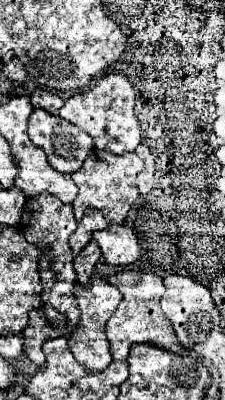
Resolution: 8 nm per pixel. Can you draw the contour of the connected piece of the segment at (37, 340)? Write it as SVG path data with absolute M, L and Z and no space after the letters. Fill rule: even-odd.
M33 311L29 313L29 323L23 331L23 351L25 355L37 365L45 365L45 355L41 351L43 343L49 341L49 339L55 339L55 337L61 337L61 335L67 335L69 329L59 329L59 327L53 327L49 325L49 321L45 319L45 315L41 311Z

